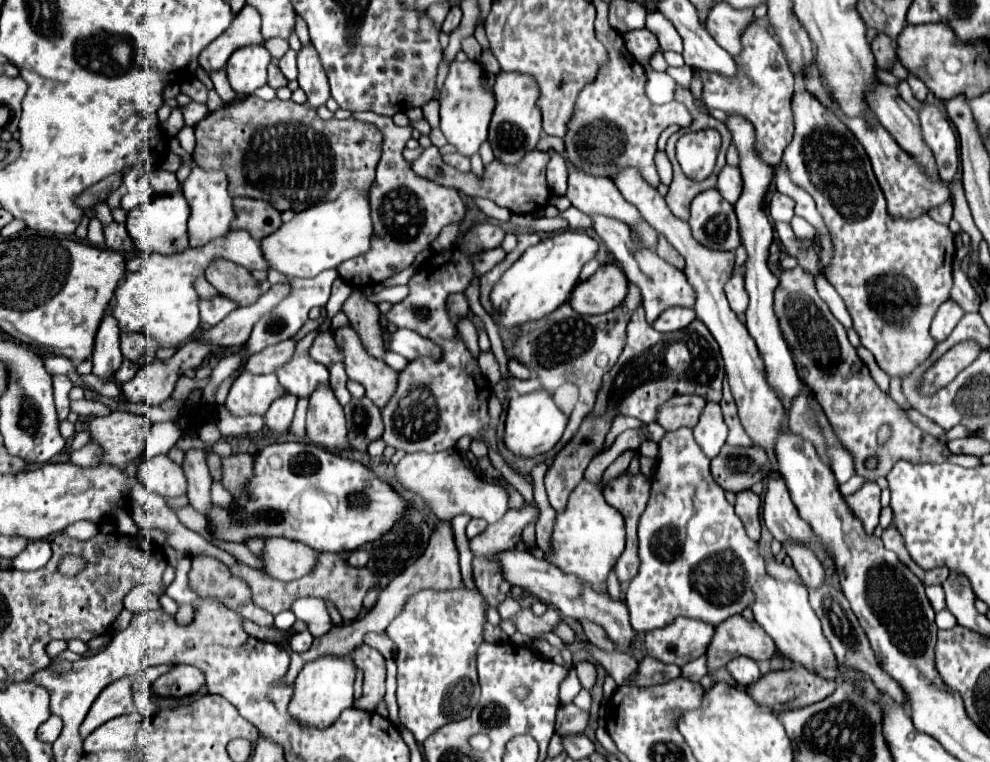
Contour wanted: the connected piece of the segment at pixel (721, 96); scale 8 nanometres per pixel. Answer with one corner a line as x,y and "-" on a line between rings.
756,20
750,22
740,42
742,52
734,58
736,66
740,66
740,74
736,74
736,78
720,78
720,74
704,74
704,70
698,70
702,80
702,100
708,108
718,108
726,114
740,114
748,118
756,134
756,152
766,164
774,166
782,160
782,152
792,140
794,120
790,100
796,78
788,66
784,50
768,26
758,24

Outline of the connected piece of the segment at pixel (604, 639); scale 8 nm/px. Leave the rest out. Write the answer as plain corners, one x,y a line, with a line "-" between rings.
580,620
580,622
582,622
582,626
584,626
584,632
586,632
588,640
590,640
596,648
600,648
600,650
604,650
604,652
616,652
616,642
612,642
612,640
608,638
608,634
604,634
604,628
602,628
600,624
594,624
594,622
588,622
588,620

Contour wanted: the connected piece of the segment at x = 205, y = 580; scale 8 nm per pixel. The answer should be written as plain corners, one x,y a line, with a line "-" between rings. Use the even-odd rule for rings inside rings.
192,556
192,570
188,574
188,586
198,598
216,598
230,610
236,610
242,618
248,618
260,626
272,626
274,616
266,610
252,606
250,588
240,590
236,578
224,576
226,566
212,556

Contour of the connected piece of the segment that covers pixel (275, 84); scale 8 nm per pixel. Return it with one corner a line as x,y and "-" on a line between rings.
270,64
268,66
268,86
272,86
274,90
276,88
282,88
282,86
286,86
288,84
288,80
284,78
284,74
280,72
280,68
276,66
276,64

